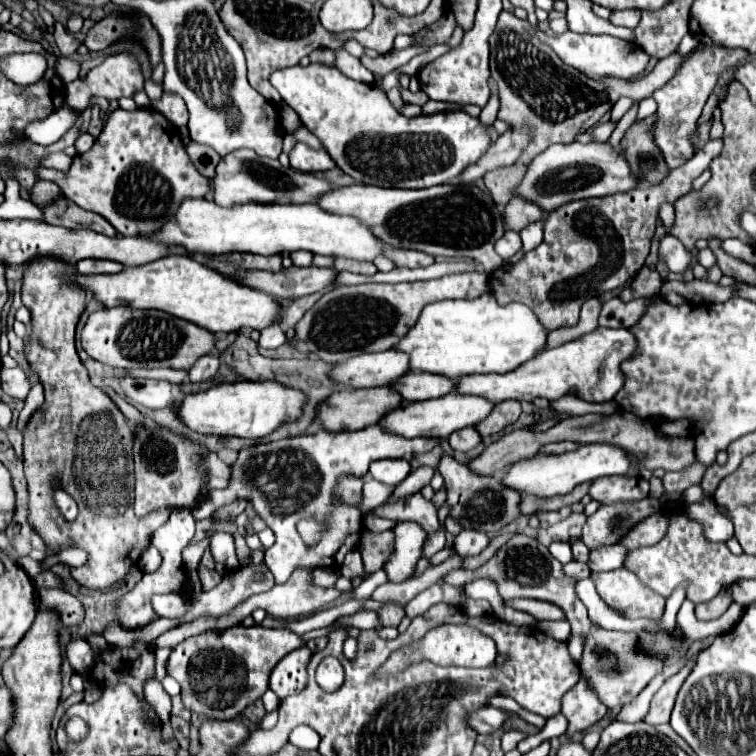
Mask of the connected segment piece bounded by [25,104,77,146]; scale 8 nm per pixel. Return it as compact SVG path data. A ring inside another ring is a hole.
M63 104L57 112L53 112L49 118L31 122L25 128L25 136L41 146L49 146L57 140L61 140L77 122L77 112L71 110L67 104Z

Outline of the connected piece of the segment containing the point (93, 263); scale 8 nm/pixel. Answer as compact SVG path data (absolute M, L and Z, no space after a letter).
M79 260L77 262L77 272L83 276L93 276L93 274L117 274L123 270L117 262L111 260Z

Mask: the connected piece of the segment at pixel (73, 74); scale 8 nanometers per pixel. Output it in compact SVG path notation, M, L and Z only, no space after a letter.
M59 56L57 62L55 62L55 74L63 80L63 82L71 82L77 78L79 74L79 62L71 60L71 58L65 58L65 56Z

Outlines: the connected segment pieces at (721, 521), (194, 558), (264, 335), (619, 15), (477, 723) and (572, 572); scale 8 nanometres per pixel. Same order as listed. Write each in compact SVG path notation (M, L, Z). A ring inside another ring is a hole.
M705 494L703 500L693 502L693 504L685 504L687 516L691 516L695 522L703 524L703 536L711 542L727 542L733 536L733 524L729 518L725 518L715 502L713 496Z
M205 538L203 542L197 542L197 544L189 544L185 550L183 550L183 564L189 566L189 568L197 568L199 562L201 562L201 556L203 552L209 548L209 538Z
M279 324L261 330L261 338L259 338L261 348L279 348L285 342L287 342L287 338L285 338L285 332L283 332L283 328Z
M623 10L623 12L613 12L609 20L617 26L635 26L639 18L641 18L639 10Z
M481 706L475 712L467 714L467 724L477 732L477 734L489 734L495 728L503 726L503 722L507 720L507 712L499 710L499 708L491 708L491 706Z
M569 562L569 564L563 566L563 570L565 570L567 576L571 576L571 578L575 578L575 580L587 578L587 572L589 572L587 564L579 564L579 562Z

